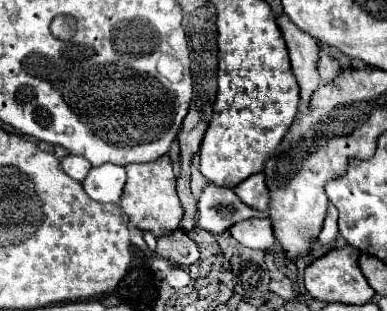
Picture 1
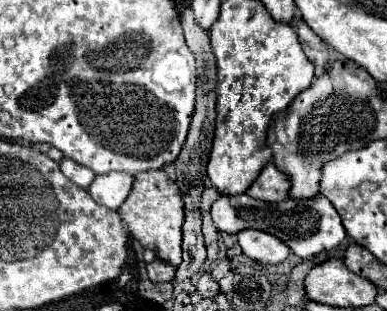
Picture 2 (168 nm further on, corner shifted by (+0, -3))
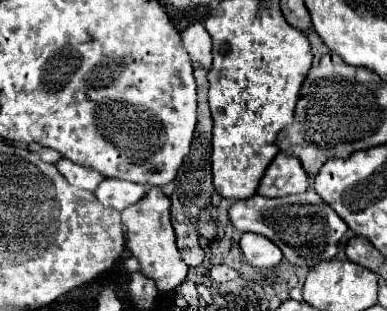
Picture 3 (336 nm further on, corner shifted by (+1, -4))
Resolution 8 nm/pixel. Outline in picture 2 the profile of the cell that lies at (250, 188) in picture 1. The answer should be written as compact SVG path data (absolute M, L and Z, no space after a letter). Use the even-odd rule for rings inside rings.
M267 163L247 193L261 201L273 203L273 201L281 201L281 199L289 197L289 189L291 189L289 183L291 183L289 177L285 173L281 173L275 167L275 163Z

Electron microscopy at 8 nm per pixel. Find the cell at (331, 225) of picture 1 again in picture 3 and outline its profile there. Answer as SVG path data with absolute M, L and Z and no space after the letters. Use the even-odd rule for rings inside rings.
M314 190L284 198L264 198L254 194L246 200L234 202L228 208L228 216L232 226L240 232L254 232L270 238L284 252L284 258L290 264L306 268L316 266L324 260L332 260L338 252L340 238L348 230L346 222Z

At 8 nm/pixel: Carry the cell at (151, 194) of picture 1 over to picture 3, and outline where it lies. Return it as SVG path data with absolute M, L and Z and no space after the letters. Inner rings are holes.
M152 186L136 206L128 206L122 210L122 224L126 228L126 246L140 260L140 270L148 278L156 280L160 292L174 290L180 282L186 280L188 266L180 258L176 236L170 222L170 198L162 192L162 188Z

